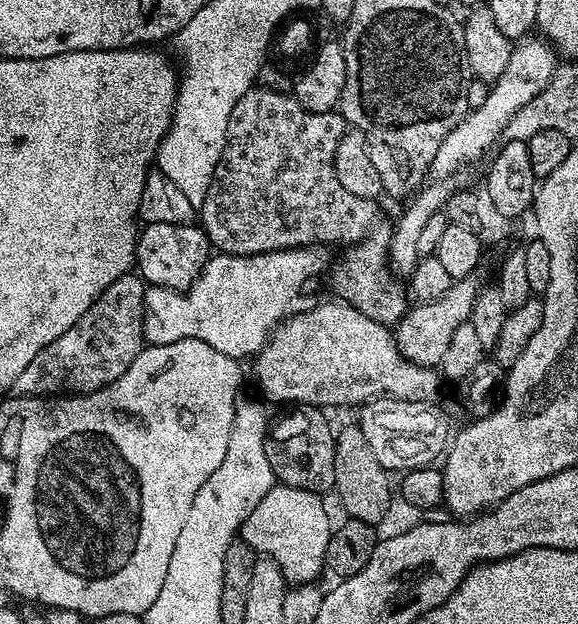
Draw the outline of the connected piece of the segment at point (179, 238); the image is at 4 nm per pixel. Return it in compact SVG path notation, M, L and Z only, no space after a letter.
M195 223L144 224L136 237L135 271L145 285L153 288L189 288L200 277L200 271L208 267L209 259L208 236Z

